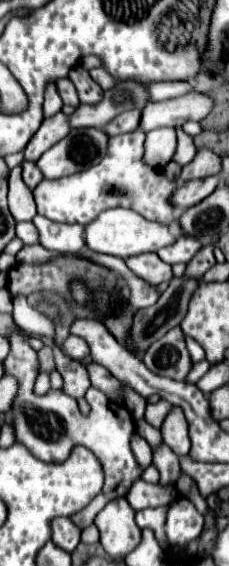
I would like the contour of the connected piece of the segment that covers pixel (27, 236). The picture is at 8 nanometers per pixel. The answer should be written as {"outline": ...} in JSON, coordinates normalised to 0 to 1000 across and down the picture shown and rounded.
{"outline":[[[79,392],[70,396],[70,417],[105,431],[157,431],[157,403],[140,392]]]}

